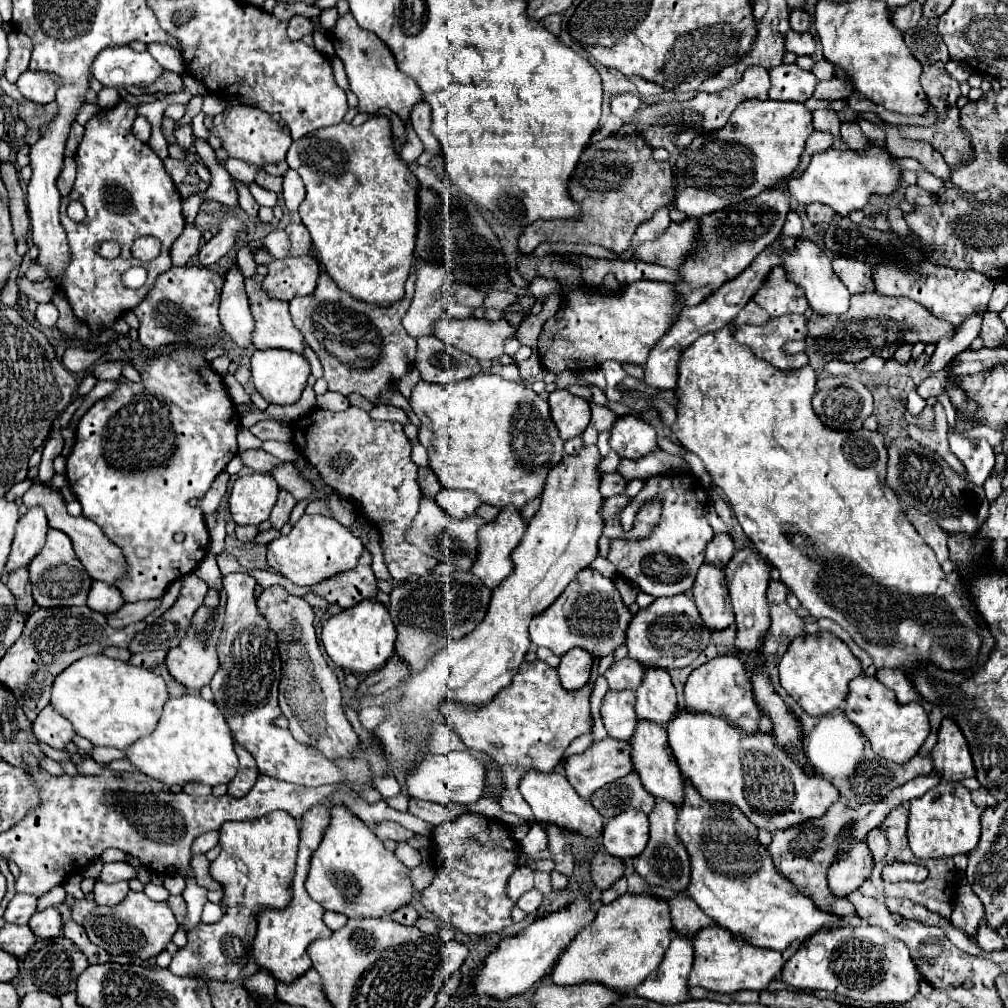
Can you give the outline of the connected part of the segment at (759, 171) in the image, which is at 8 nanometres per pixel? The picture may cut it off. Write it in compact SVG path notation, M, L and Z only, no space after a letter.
M745 100L738 104L723 128L719 128L717 132L699 132L695 140L689 144L689 148L685 148L681 156L675 160L675 182L679 184L675 198L677 210L683 212L687 218L701 218L729 204L753 198L765 190L771 190L777 182L787 180L799 164L799 156L803 154L807 138L815 130L811 118L813 116L805 108L805 104L797 102Z

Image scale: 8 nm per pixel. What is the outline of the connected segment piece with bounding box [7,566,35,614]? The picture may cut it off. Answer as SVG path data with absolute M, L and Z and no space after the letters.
M27 566L25 568L19 568L15 572L9 572L7 576L7 586L9 590L13 590L15 596L19 596L19 602L21 602L21 610L25 608L25 612L29 614L33 610L33 596L31 596L31 582L29 582L29 576L27 576Z

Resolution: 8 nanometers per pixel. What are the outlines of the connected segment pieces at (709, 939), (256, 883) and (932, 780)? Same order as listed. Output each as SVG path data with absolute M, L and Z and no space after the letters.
M721 926L703 928L695 938L695 970L691 970L689 986L701 986L711 992L731 994L739 990L767 990L769 982L781 972L783 964L797 952L801 942L793 942L783 952L771 948L757 948L745 942L739 942L731 936L729 930Z
M275 810L261 818L245 822L225 822L219 830L221 854L211 862L211 876L223 884L227 908L217 924L201 924L187 934L187 946L181 948L169 970L175 976L209 978L217 982L245 984L247 978L259 972L253 958L255 912L257 908L285 908L291 896L291 878L295 870L295 854L299 844L299 830L293 816Z
M931 772L929 776L917 776L913 780L909 780L909 784L903 784L899 788L895 788L893 792L889 792L883 800L879 802L871 802L871 804L863 804L855 810L847 808L845 802L837 800L821 818L815 820L807 820L805 824L793 826L789 830L781 830L773 834L773 842L767 846L775 868L779 870L779 874L785 876L785 880L789 880L791 884L795 884L807 898L813 900L813 904L817 908L821 908L823 912L833 912L835 916L841 916L841 920L837 920L835 926L849 926L851 918L857 916L855 906L849 902L849 898L839 898L833 896L833 892L829 892L827 886L827 870L835 858L837 846L839 846L839 836L845 830L845 826L849 824L849 832L865 832L865 836L869 834L869 830L873 830L877 824L881 824L885 820L885 816L901 806L903 802L911 802L913 798L923 796L927 790L931 790L933 786L937 786L941 782L941 774L939 772Z

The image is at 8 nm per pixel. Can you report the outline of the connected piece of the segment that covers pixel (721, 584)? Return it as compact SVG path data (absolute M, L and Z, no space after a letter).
M703 564L693 584L693 600L707 630L725 630L735 622L723 568Z

